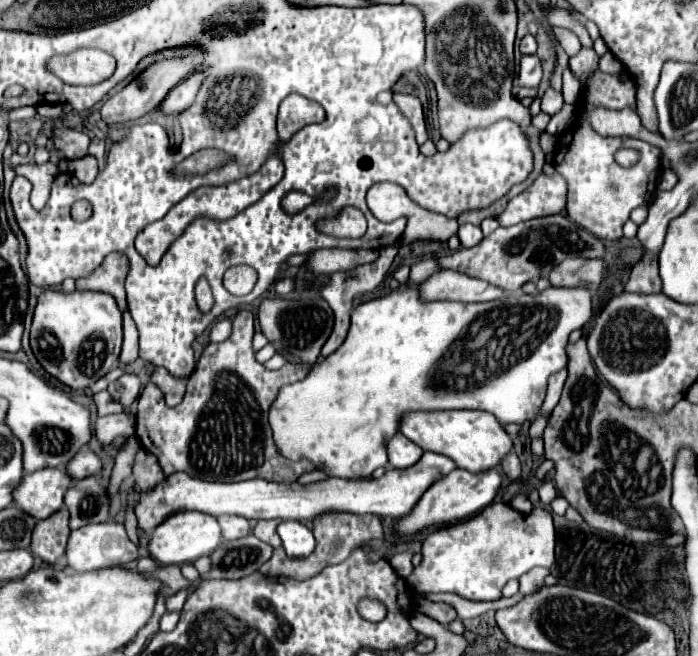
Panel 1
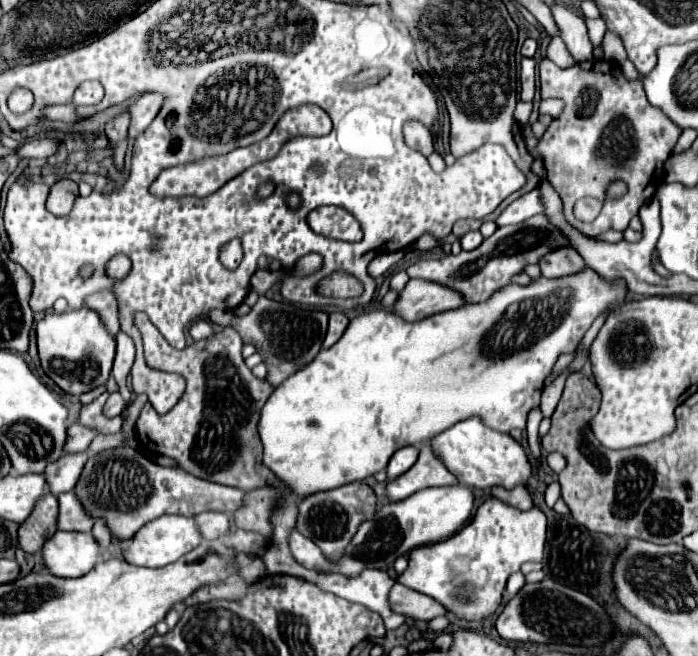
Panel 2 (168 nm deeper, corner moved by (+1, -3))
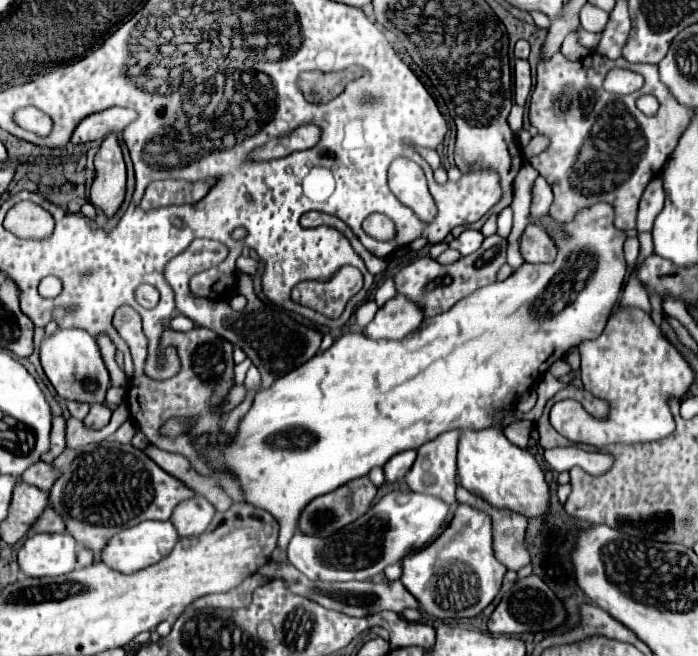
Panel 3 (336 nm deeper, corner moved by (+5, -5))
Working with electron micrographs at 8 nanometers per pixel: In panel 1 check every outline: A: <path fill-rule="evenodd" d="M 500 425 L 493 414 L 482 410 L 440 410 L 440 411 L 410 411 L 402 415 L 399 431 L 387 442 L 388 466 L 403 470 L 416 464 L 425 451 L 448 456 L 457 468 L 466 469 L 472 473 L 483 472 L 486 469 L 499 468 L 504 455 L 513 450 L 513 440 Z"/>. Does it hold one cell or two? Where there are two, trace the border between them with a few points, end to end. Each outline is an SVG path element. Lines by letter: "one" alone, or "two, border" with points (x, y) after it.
A: two, border (399, 432), (412, 441), (425, 450)

